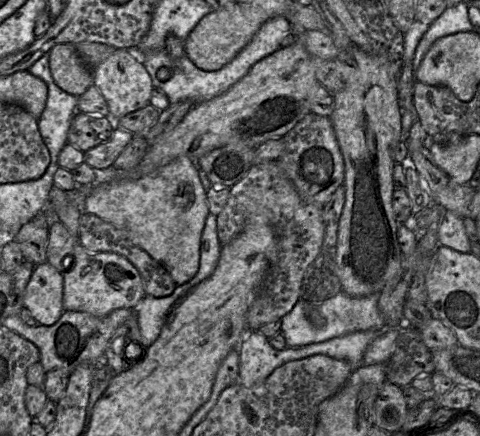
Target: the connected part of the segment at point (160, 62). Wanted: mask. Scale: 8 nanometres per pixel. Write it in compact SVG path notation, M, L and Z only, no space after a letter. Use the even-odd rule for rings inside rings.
M275 16L269 19L260 27L260 29L251 39L251 41L229 63L227 63L221 69L216 71L205 71L198 68L192 63L189 57L185 54L178 59L174 59L170 57L169 53L165 48L142 53L142 63L144 64L147 72L151 77L153 86L160 88L167 95L170 104L182 100L192 100L195 102L202 102L217 97L223 94L224 92L226 92L230 87L232 87L242 77L244 77L258 61L262 60L266 56L280 49L282 40L292 32L293 32L292 25L284 16ZM162 67L166 67L172 71L171 78L166 81L160 80L157 76L158 70Z

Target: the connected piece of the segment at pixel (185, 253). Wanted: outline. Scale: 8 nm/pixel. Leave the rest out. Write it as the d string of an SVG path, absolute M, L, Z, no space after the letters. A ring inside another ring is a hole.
M180 156L138 179L96 185L86 197L83 210L123 231L167 269L177 286L190 281L197 273L201 235L210 211L198 167L189 157Z

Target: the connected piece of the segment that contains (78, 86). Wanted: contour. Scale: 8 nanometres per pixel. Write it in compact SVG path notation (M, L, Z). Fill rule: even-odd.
M72 43L52 47L49 65L56 84L71 95L79 97L93 84L93 70L84 63Z

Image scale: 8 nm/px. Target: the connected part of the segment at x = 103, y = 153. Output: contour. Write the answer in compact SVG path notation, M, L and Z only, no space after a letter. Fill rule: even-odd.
M116 128L107 141L84 152L84 162L96 171L111 167L134 136L127 130Z

